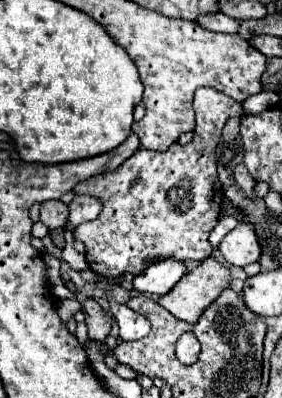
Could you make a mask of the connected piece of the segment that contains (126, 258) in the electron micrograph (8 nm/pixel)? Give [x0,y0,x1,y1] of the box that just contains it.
[72,88,245,276]

